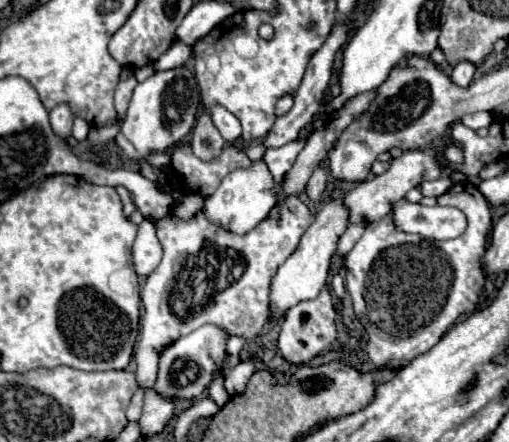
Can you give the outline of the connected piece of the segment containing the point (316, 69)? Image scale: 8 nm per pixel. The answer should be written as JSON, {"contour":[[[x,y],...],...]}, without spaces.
{"contour":[[[336,22],[336,24],[334,24],[334,28],[332,28],[332,32],[328,34],[326,42],[324,42],[322,48],[312,56],[312,60],[310,60],[310,64],[308,64],[308,68],[306,68],[306,74],[304,74],[304,78],[302,78],[302,84],[300,84],[300,88],[298,88],[298,92],[296,92],[296,96],[294,96],[294,108],[292,108],[288,114],[280,116],[280,118],[274,122],[272,130],[268,132],[268,136],[264,138],[262,144],[254,144],[254,146],[246,146],[246,148],[244,148],[244,152],[246,152],[246,156],[248,156],[250,160],[260,160],[266,148],[280,148],[280,146],[284,146],[284,144],[296,140],[296,138],[298,138],[298,132],[314,120],[314,116],[318,114],[318,110],[320,110],[320,106],[322,106],[324,94],[326,94],[326,90],[328,90],[328,82],[330,82],[330,78],[332,78],[334,56],[336,56],[336,52],[344,46],[344,42],[348,40],[348,34],[352,32],[352,28],[354,28],[352,22]]]}

